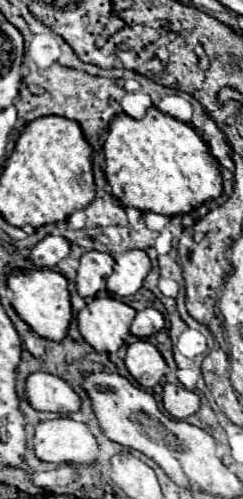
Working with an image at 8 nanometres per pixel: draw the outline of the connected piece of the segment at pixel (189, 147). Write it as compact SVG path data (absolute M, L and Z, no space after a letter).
M151 106L145 118L141 120L135 120L127 114L115 116L109 126L103 152L105 152L105 164L107 164L105 178L111 186L113 196L117 196L123 206L133 206L133 208L139 208L141 212L155 212L163 216L183 216L223 194L219 162L211 154L205 140L189 124L159 112L155 106Z

